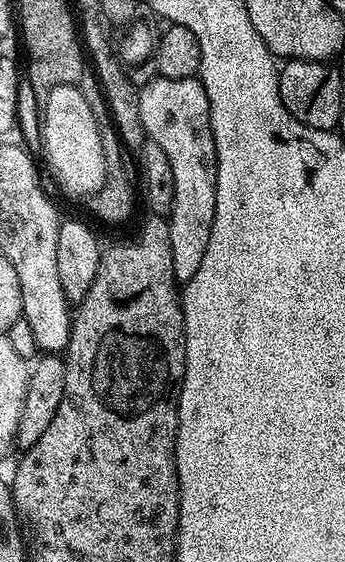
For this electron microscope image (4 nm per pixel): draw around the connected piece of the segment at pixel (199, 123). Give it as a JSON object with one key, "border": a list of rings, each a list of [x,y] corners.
{"border":[[[156,77],[139,88],[141,125],[150,142],[161,145],[173,165],[173,205],[169,216],[169,237],[175,278],[186,285],[201,269],[217,205],[217,161],[209,117],[209,97],[198,78]]]}

